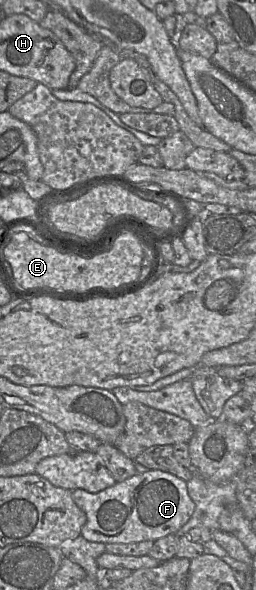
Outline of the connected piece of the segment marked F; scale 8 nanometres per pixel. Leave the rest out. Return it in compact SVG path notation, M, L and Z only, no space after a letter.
M156 469L137 473L97 493L75 489L72 496L87 517L81 535L88 541L104 544L155 541L169 534L178 534L195 510L187 482L174 474Z

